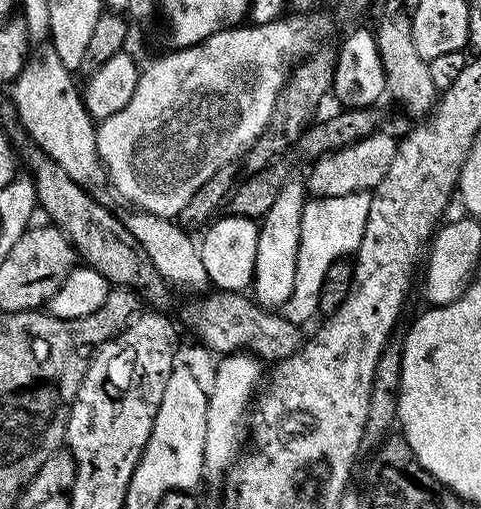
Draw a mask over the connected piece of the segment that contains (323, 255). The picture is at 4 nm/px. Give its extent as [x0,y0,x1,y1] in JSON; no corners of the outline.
[284,193,369,324]

